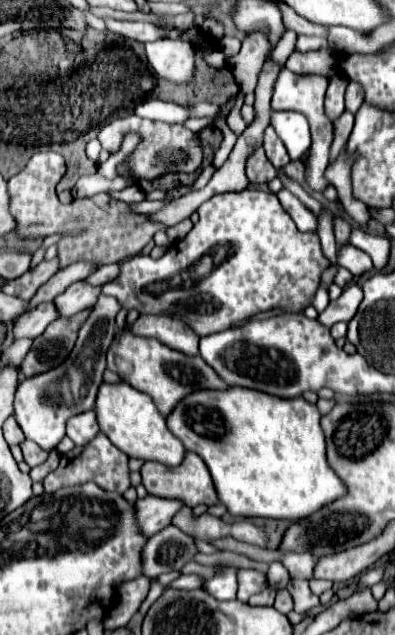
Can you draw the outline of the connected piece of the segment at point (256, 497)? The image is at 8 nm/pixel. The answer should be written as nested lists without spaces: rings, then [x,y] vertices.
[[[231,387],[227,391],[197,391],[197,393],[191,393],[167,417],[167,427],[171,429],[171,433],[177,439],[181,439],[181,443],[185,445],[187,451],[195,451],[205,461],[205,465],[211,471],[211,477],[213,477],[213,483],[215,483],[215,489],[217,489],[217,497],[227,507],[227,511],[231,515],[239,515],[239,517],[271,517],[271,519],[299,521],[299,519],[305,519],[307,515],[313,515],[315,511],[319,511],[319,507],[323,507],[327,503],[333,503],[335,499],[341,499],[343,495],[347,495],[347,485],[339,479],[339,475],[335,475],[335,471],[331,471],[331,465],[327,463],[325,435],[323,435],[323,429],[319,425],[319,419],[321,419],[321,413],[319,413],[317,405],[307,403],[303,397],[281,399],[281,397],[267,395],[267,393],[261,393],[261,391],[255,391],[255,389]]]

